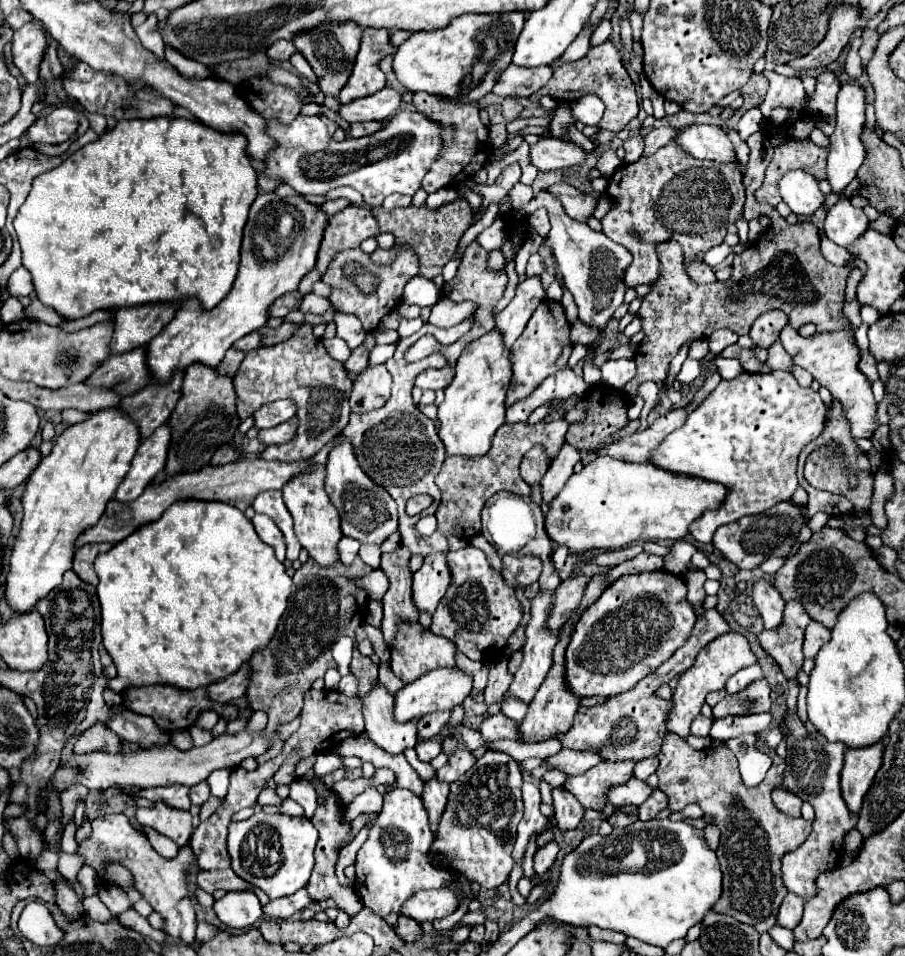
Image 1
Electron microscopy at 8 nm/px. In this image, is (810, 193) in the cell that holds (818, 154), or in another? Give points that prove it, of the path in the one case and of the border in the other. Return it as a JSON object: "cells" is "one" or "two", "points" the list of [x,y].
{"cells":"two","points":[[782,201],[779,183],[786,172],[802,169],[819,181]]}

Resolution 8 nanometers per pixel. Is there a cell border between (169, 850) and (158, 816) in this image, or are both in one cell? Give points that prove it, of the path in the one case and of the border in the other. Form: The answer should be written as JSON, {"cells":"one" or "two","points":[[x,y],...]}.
{"cells":"two","points":[[141,826],[153,828],[158,834],[171,838],[180,847]]}

